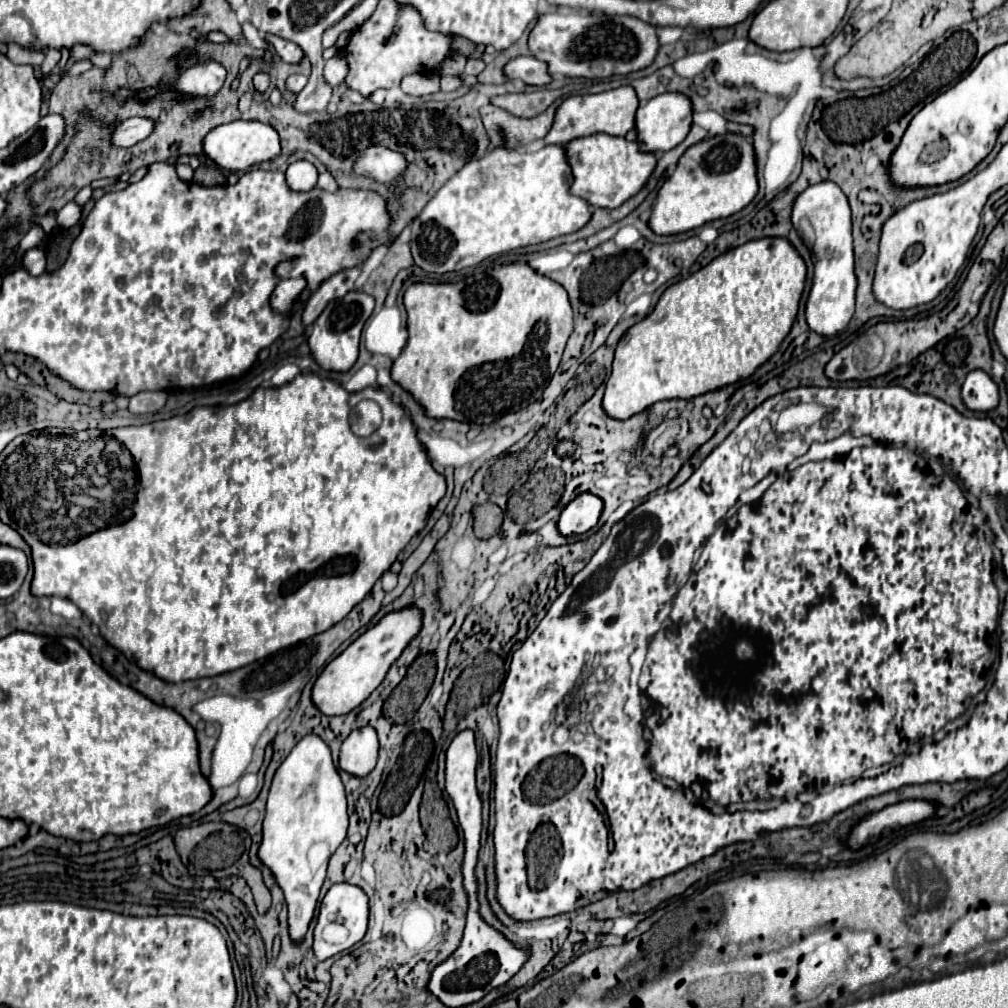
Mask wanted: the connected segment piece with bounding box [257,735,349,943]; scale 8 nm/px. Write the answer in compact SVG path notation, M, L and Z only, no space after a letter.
M305 735L275 771L263 819L263 841L257 851L259 861L273 873L277 885L285 893L289 937L293 943L305 939L325 881L327 861L347 837L347 827L345 789L333 767L331 751L321 737Z

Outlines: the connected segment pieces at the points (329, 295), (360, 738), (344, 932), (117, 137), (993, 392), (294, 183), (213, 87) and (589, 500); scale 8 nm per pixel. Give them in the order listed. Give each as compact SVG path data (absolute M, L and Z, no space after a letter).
M361 265L345 269L345 271L339 271L337 275L331 275L327 281L323 281L321 287L309 297L307 307L303 311L305 327L309 327L319 317L319 313L325 309L325 305L331 299L343 297L345 293L349 293L355 287L355 281L357 281L359 275L361 275Z
M373 727L355 729L341 745L339 767L353 777L367 777L377 763L379 741Z
M337 883L333 885L327 895L321 901L319 907L319 917L317 917L317 925L315 925L315 943L313 943L313 951L315 957L319 961L325 961L349 947L353 947L355 943L359 943L365 937L367 931L367 895L351 885L351 883Z
M133 117L123 121L113 133L113 145L131 147L143 139L147 139L155 129L155 121L149 117Z
M971 371L961 389L963 403L973 411L991 411L999 403L999 391L985 371Z
M295 161L287 167L285 179L291 191L311 191L317 183L317 169L309 161Z
M209 61L209 63L199 63L187 69L179 81L175 83L175 89L183 91L189 97L195 95L215 95L225 79L225 69L223 65Z
M581 493L563 509L561 517L557 519L557 529L563 537L583 535L591 527L595 527L601 511L603 501L599 497L595 497L593 493Z

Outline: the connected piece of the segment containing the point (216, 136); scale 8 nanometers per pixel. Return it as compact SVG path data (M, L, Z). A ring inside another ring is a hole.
M233 121L227 125L219 125L213 129L205 141L203 141L203 151L223 169L229 171L247 171L255 165L261 165L265 161L271 161L281 155L281 143L277 131L261 121Z

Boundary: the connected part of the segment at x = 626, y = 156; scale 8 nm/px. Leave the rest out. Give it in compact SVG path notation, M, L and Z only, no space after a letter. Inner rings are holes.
M607 133L575 139L567 143L565 149L569 165L573 169L571 193L587 199L593 207L619 207L647 185L657 167L657 155L653 155L651 151L641 151L641 145L637 141L627 141L625 137L615 137Z

